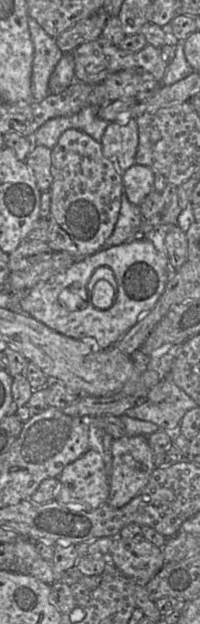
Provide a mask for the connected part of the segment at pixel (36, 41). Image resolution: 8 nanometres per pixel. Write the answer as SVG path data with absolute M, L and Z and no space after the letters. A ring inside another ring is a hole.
M28 18L29 32L34 47L32 63L31 91L32 101L40 103L49 95L48 82L56 65L64 53L55 39L32 18Z

